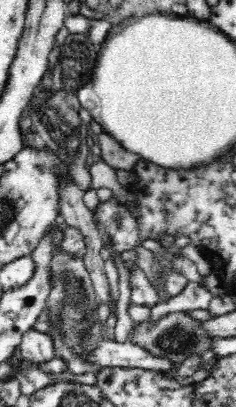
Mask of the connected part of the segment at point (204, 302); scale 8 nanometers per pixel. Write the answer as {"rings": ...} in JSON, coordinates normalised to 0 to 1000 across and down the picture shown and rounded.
{"rings":[[[805,693],[754,727],[737,727],[703,742],[665,737],[640,752],[636,779],[665,784],[716,767],[822,767],[822,762],[877,762],[911,727],[847,695]]]}

